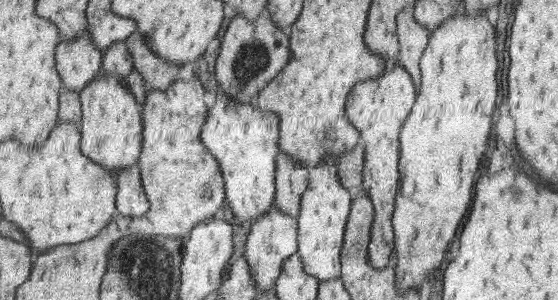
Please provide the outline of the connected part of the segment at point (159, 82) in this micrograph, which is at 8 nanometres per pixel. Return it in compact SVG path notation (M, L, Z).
M138 30L126 41L134 57L135 68L146 79L148 89L165 91L176 80L180 65L154 52L147 38Z

